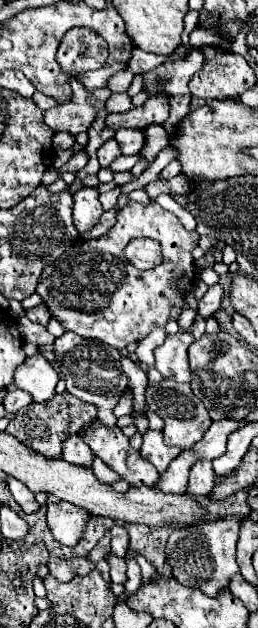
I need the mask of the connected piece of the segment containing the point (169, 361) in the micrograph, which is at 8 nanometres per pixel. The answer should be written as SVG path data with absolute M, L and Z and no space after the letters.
M178 332L166 336L164 344L154 350L156 368L164 378L176 382L190 382L192 372L188 368L188 346L194 342L190 332Z

